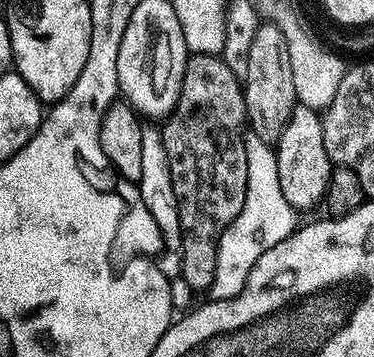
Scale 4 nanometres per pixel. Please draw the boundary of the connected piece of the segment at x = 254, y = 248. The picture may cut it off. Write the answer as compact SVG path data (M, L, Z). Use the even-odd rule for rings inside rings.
M251 159L248 163L248 191L244 207L240 215L236 215L236 219L224 231L218 244L216 279L208 291L209 296L219 301L226 301L229 297L240 295L260 255L276 247L276 243L291 237L299 224L298 217L299 214L288 203L288 199L284 199L284 191L280 191L277 172L271 166L269 169L264 162Z

